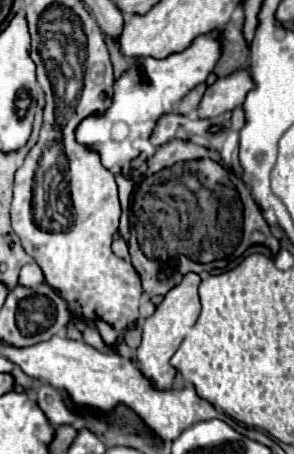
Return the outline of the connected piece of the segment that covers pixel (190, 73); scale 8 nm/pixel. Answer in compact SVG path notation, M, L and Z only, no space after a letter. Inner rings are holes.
M218 32L212 36L200 36L184 54L172 54L172 58L164 58L164 62L156 62L156 58L142 58L138 64L130 64L130 68L114 80L110 104L104 112L96 112L86 116L74 130L76 142L88 146L96 154L100 154L102 166L110 172L126 170L138 154L138 148L132 148L132 142L138 138L148 140L156 128L156 122L172 112L172 106L180 102L194 86L202 84L208 74L214 70L214 64L220 58L220 40Z

